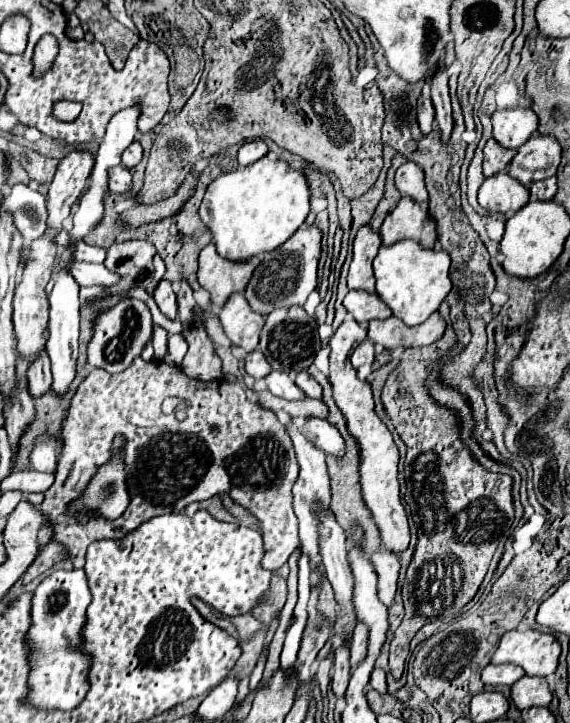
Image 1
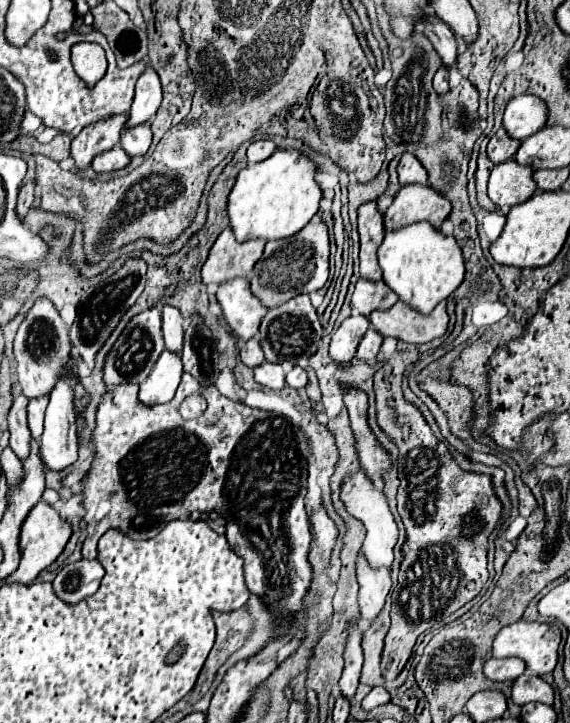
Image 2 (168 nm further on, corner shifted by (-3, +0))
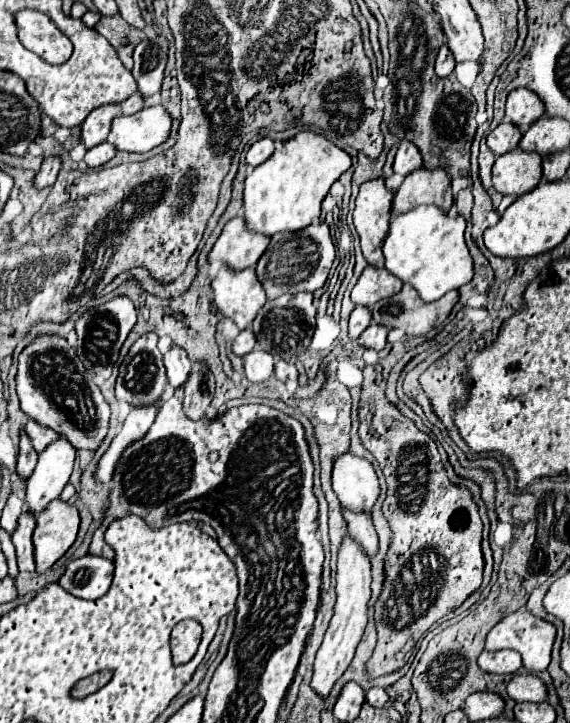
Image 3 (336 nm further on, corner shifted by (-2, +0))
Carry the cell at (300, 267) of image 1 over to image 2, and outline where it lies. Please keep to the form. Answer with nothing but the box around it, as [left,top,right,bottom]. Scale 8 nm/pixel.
[249,222,329,308]

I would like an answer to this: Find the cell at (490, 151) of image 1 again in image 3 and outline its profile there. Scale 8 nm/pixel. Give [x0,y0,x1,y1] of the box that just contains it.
[486,122,522,156]

